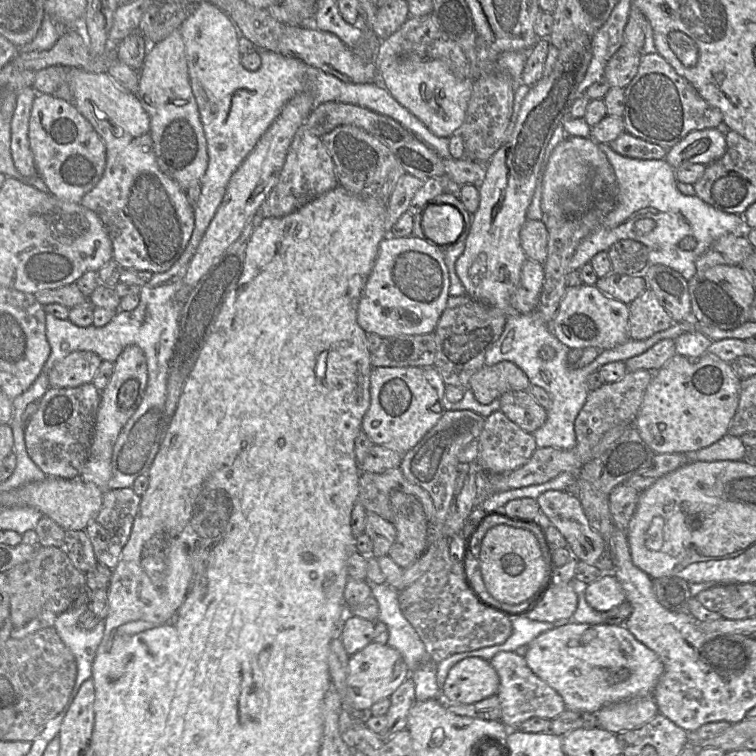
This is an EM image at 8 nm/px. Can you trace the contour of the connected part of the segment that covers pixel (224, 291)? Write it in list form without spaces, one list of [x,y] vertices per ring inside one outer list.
[[[257,211],[247,222],[238,239],[217,258],[208,272],[200,279],[188,295],[179,318],[179,330],[173,355],[168,366],[166,383],[167,397],[165,408],[167,415],[172,418],[182,393],[183,387],[194,367],[201,350],[212,330],[222,304],[231,289],[237,284],[244,267],[245,253],[252,234],[261,224],[264,217]]]

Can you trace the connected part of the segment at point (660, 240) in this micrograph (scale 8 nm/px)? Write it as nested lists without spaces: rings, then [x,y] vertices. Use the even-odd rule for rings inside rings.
[[[598,143],[602,152],[613,167],[618,187],[619,196],[616,207],[602,220],[599,227],[591,231],[578,245],[569,263],[570,270],[579,270],[583,265],[590,263],[591,259],[601,251],[607,251],[615,242],[623,239],[637,241],[646,247],[647,261],[649,265],[662,264],[677,271],[682,277],[689,281],[696,274],[696,261],[712,245],[712,243],[725,234],[732,233],[736,236],[745,236],[748,227],[744,221],[743,214],[726,213],[715,209],[704,202],[697,195],[684,195],[677,188],[677,178],[674,169],[665,159],[633,159],[622,156],[612,150],[609,144]],[[643,218],[654,220],[655,226],[647,234],[637,234],[634,230],[635,223]],[[685,237],[695,240],[695,247],[691,250],[680,248],[680,242]]]

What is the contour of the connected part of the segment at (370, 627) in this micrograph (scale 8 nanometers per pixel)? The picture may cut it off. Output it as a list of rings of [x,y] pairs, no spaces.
[[[347,614],[340,628],[340,638],[349,656],[373,641],[375,621]]]

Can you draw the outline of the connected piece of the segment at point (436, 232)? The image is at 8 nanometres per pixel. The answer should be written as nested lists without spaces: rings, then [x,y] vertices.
[[[429,203],[422,211],[421,226],[428,242],[446,247],[457,241],[464,222],[460,212],[451,205]]]

